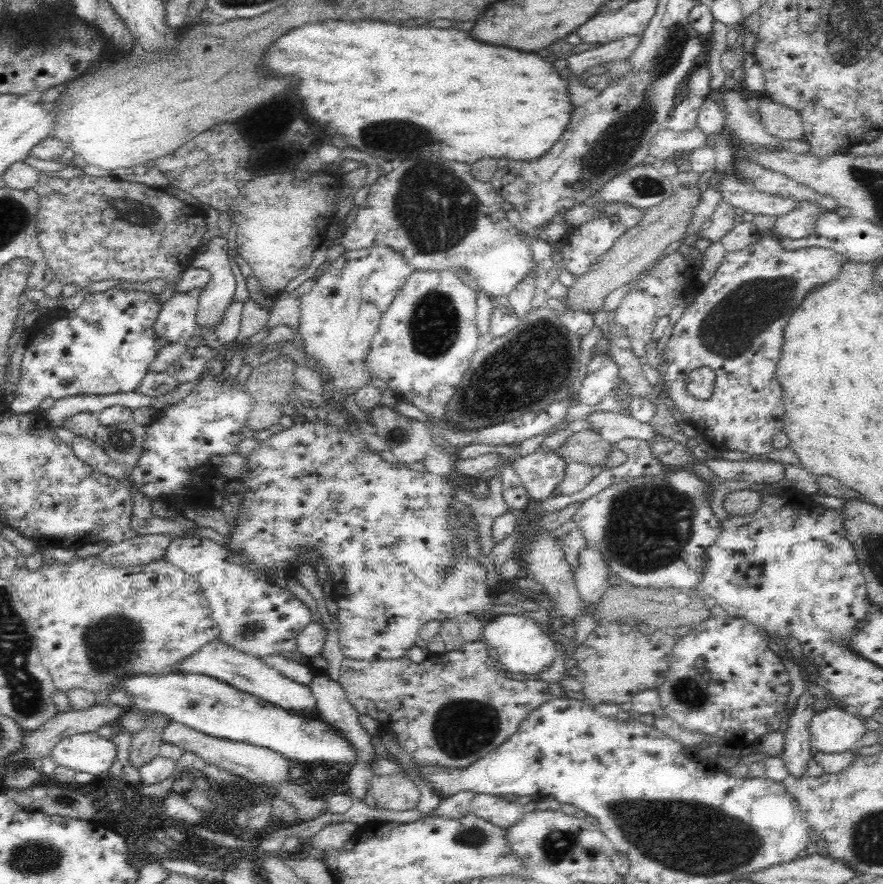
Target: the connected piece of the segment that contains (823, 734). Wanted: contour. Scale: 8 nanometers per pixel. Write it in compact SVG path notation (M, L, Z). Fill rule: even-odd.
M828 707L811 719L811 748L815 752L840 754L857 750L856 743L867 732L863 720L845 708Z

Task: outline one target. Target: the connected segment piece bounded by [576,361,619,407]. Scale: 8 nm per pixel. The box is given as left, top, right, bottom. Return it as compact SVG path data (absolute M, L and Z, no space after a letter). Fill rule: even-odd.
M610 361L596 372L587 373L580 384L576 400L595 407L612 392L618 378L618 367L614 361Z

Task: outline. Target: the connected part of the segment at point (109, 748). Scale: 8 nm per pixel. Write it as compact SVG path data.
M84 732L60 740L54 744L48 756L58 767L66 767L74 772L90 772L102 779L116 758L114 745L95 732Z

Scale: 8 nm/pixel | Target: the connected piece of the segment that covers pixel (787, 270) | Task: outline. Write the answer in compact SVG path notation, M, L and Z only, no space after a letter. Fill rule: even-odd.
M773 236L760 237L743 250L726 252L716 270L710 273L708 282L700 284L694 292L693 301L683 314L673 319L671 336L660 352L660 363L656 366L659 378L652 388L666 399L667 409L672 414L675 410L682 412L718 453L738 450L749 455L773 454L772 436L782 431L783 426L782 388L775 372L784 328L800 300L804 300L812 288L832 280L846 261L846 257L828 248L786 249L781 240ZM702 367L716 375L708 398L696 397L686 387L688 374Z

